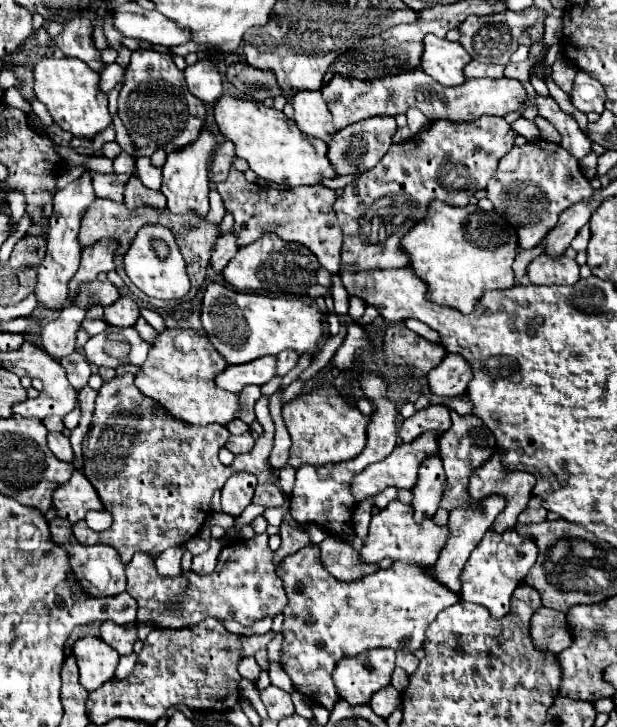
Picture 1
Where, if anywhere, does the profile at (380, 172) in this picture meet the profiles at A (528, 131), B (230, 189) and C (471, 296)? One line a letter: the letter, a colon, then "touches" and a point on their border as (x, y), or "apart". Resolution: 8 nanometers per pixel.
A: touches (513, 129)
B: touches (341, 232)
C: touches (422, 219)

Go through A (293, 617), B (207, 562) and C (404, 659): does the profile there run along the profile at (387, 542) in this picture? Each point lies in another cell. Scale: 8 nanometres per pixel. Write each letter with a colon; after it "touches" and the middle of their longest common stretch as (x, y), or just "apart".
A: touches (410, 564)
B: apart
C: apart

